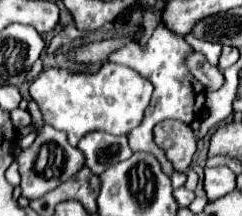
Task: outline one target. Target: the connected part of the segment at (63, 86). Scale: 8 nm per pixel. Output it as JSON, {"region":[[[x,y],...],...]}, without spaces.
{"region":[[[109,61],[95,73],[75,73],[65,67],[51,67],[31,83],[29,93],[39,105],[43,121],[59,131],[65,131],[67,141],[77,147],[81,137],[93,131],[127,135],[135,129],[149,105],[153,85],[137,71]]]}

